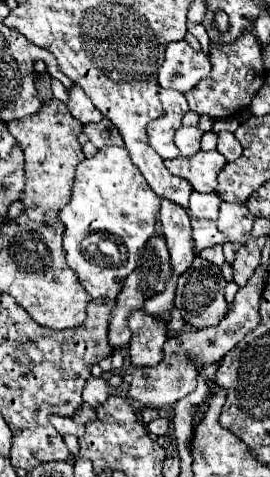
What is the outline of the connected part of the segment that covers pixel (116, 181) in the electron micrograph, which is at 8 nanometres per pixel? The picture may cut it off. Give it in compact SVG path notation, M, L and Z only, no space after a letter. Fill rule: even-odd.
M125 147L99 149L95 157L79 163L75 173L73 197L69 205L59 211L59 217L65 225L63 247L67 251L67 263L77 271L85 291L93 299L97 297L115 299L119 295L125 277L135 269L139 253L143 251L147 239L153 235L155 215L159 213L159 207L161 207L161 199L153 193L153 189L147 185L139 169L131 163L131 157Z

